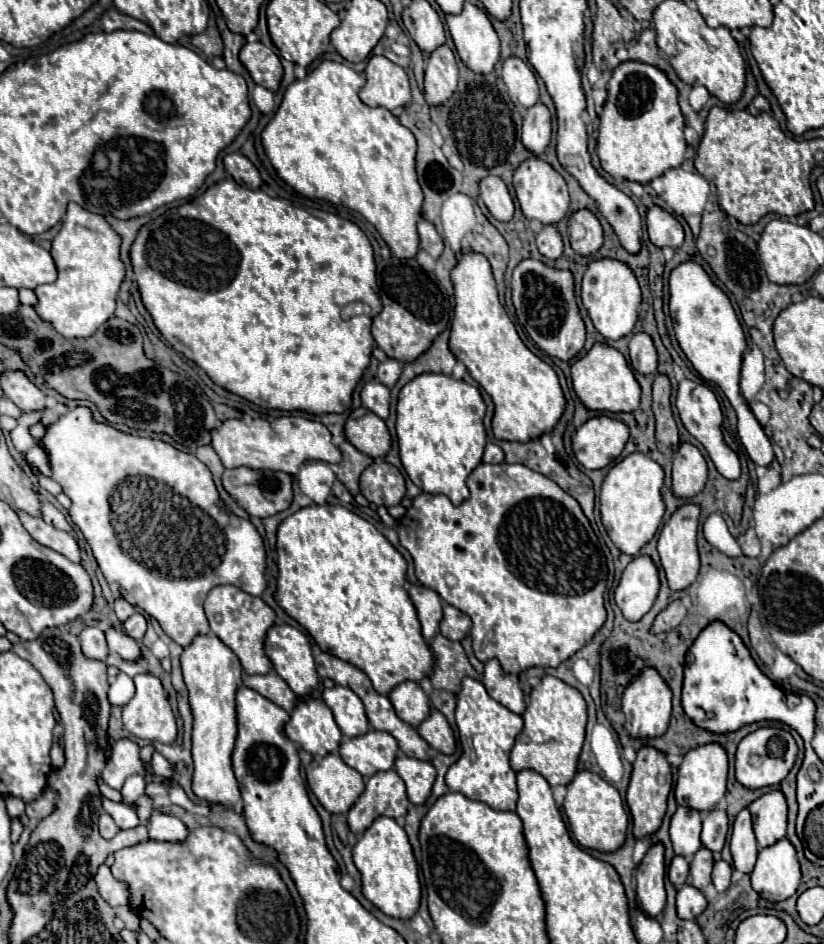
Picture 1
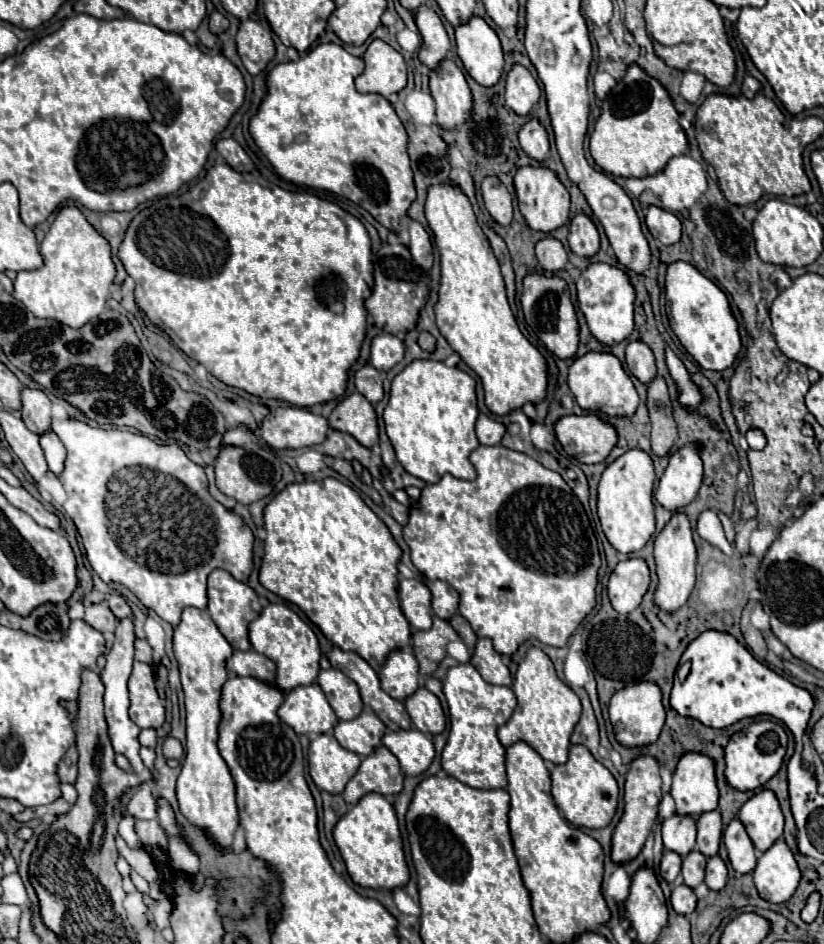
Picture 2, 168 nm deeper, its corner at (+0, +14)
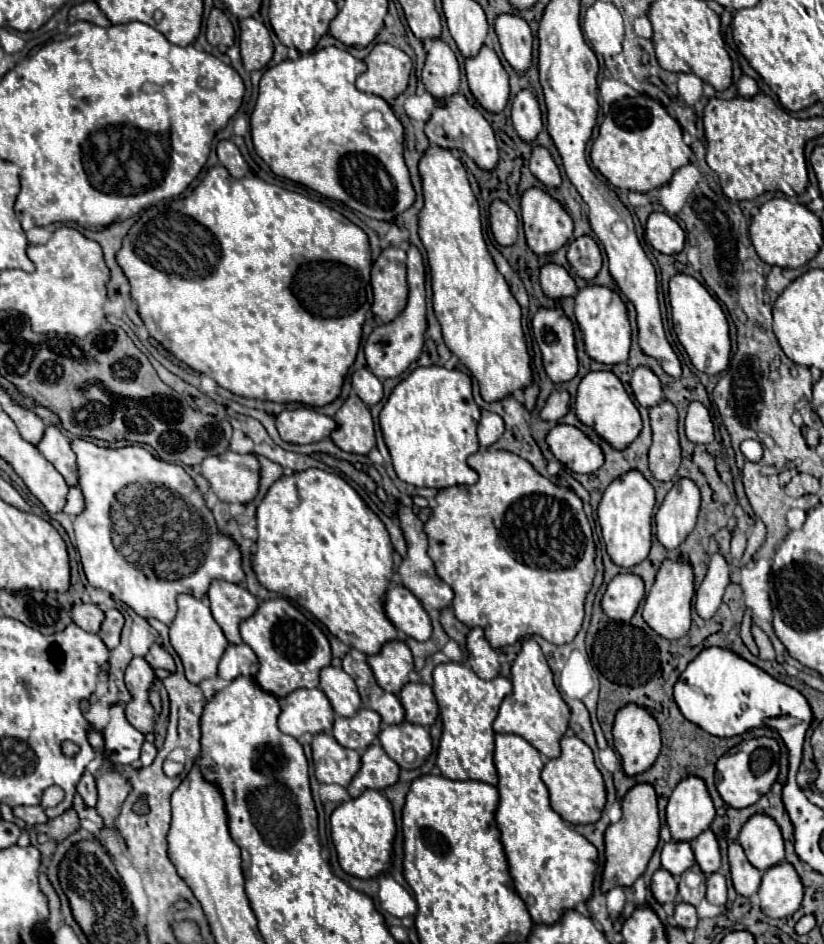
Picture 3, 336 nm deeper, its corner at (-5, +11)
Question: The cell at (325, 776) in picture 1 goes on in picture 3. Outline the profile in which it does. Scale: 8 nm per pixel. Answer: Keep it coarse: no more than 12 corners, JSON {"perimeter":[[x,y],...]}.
{"perimeter":[[331,734],[311,742],[315,776],[323,784],[349,786],[361,754]]}

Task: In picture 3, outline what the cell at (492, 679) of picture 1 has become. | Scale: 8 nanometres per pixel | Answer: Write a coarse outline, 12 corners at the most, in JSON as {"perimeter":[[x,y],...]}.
{"perimeter":[[481,628],[467,634],[467,664],[483,680],[501,672]]}

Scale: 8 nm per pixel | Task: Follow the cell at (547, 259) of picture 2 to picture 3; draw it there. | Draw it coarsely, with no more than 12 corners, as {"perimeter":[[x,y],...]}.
{"perimeter":[[553,262],[541,266],[541,288],[549,298],[575,296],[569,272]]}

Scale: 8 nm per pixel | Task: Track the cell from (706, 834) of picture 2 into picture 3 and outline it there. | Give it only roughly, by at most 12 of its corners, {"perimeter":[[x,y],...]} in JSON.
{"perimeter":[[711,828],[693,842],[695,860],[705,874],[717,872],[721,852]]}

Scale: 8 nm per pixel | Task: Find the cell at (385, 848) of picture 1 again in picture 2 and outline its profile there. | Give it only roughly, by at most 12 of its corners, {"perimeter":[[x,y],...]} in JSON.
{"perimeter":[[364,795],[334,825],[350,879],[392,891],[408,881],[398,817]]}

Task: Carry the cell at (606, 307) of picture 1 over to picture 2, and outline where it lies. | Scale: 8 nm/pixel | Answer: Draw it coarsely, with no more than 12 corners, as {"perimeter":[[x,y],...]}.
{"perimeter":[[592,263],[576,281],[594,339],[614,347],[634,329],[628,275]]}

